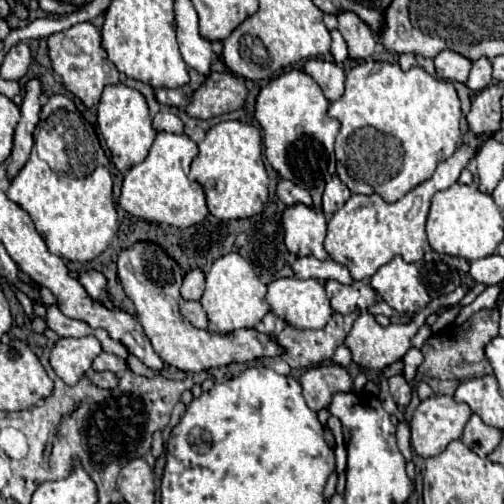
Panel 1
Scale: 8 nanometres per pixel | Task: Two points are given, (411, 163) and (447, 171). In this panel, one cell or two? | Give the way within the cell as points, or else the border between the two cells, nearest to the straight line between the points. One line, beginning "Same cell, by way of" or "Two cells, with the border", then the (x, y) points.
Two cells, with the border (398, 201), (410, 190), (416, 188), (418, 184), (429, 180), (434, 175), (437, 165), (441, 161), (446, 160), (446, 158), (450, 158), (463, 140)

